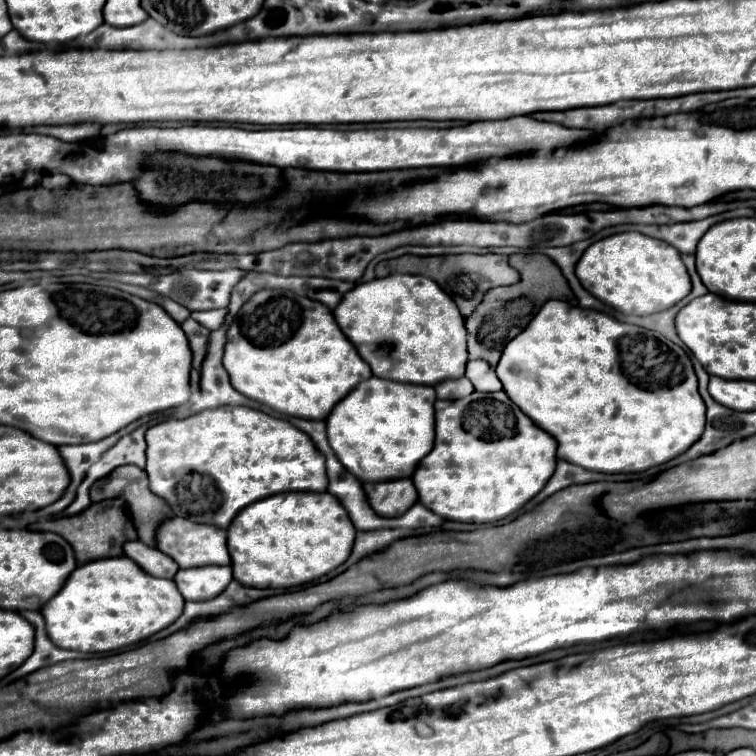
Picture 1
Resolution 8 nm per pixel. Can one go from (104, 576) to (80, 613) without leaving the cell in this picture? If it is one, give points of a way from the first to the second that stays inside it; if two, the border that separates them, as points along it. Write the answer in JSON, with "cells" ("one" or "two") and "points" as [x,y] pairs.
{"cells":"one","points":[[100,591],[79,596]]}

